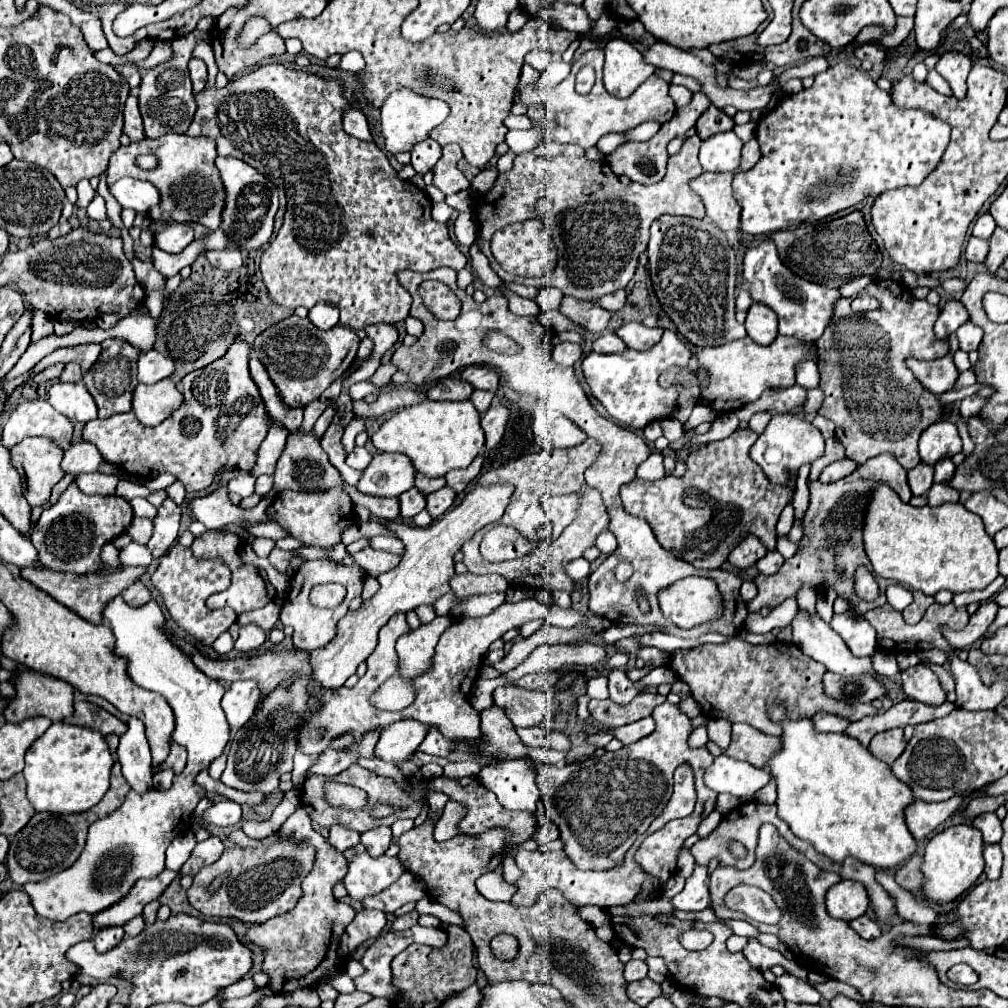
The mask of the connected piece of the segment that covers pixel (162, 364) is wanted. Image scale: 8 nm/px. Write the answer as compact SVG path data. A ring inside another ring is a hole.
M149 350L139 358L137 378L143 384L155 384L163 378L169 378L175 370L175 362L169 356L163 356L157 350Z

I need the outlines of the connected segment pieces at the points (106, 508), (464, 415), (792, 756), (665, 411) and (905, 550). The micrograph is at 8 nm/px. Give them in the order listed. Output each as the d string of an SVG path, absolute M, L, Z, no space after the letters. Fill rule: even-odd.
M73 482L63 492L57 506L43 510L29 538L37 548L37 558L41 558L43 566L55 572L91 574L93 566L101 562L101 548L113 538L125 534L131 520L133 510L127 500L119 496L85 496Z
M423 400L415 406L401 408L371 436L379 452L401 452L411 458L417 472L425 476L445 476L453 468L467 468L485 444L479 412L471 400L433 402Z
M771 704L767 714L773 722L781 724L781 748L773 758L769 758L767 768L777 782L777 808L779 816L791 826L793 834L815 846L817 852L829 856L833 862L841 864L847 856L853 856L865 864L879 870L895 870L905 860L909 860L915 850L915 838L907 830L903 810L915 800L909 786L897 780L883 760L875 758L865 746L847 734L823 734L817 732L811 718L791 720L787 716L785 704Z
M665 330L661 342L657 342L647 352L639 350L623 350L621 354L595 354L583 358L581 370L585 376L585 382L591 388L591 394L605 406L609 416L625 426L641 430L647 424L667 418L677 408L677 388L661 388L657 378L661 372L665 372L671 366L689 366L689 360L693 358L693 346L677 332Z
M877 482L869 494L869 506L865 510L865 524L863 524L863 546L867 550L867 558L871 560L875 574L879 574L881 578L895 580L909 590L921 590L923 594L929 596L933 596L939 590L949 590L953 594L983 590L999 576L995 542L985 532L983 520L977 514L969 512L963 504L915 508L911 504L901 502L897 492L881 482Z

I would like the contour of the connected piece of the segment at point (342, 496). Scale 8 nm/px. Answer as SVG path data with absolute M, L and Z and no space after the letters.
M333 486L333 490L319 492L295 492L283 490L279 498L275 498L277 522L289 530L289 534L309 546L333 546L341 542L341 532L353 524L353 504L349 494L341 486Z

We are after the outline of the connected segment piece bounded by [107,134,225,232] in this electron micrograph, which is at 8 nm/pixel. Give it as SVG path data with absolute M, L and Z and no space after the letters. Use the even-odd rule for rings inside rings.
M165 134L157 140L139 140L131 142L129 146L119 146L119 150L113 154L109 168L107 168L107 180L119 180L125 176L147 180L157 190L161 190L161 220L159 222L199 222L207 230L217 230L221 224L221 210L225 208L225 188L221 182L221 176L217 174L217 166L213 166L217 158L217 150L211 138L191 138L185 134ZM139 154L157 154L159 166L151 172L139 170L135 166L135 158Z

